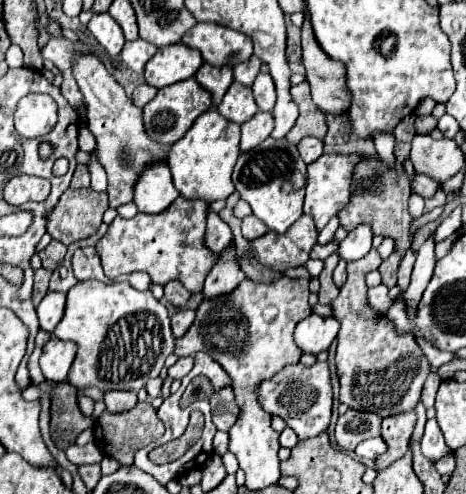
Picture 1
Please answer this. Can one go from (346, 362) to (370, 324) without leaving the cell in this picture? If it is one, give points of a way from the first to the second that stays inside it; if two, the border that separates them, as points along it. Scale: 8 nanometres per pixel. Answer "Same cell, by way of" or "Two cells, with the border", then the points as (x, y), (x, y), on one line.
Same cell, by way of (360, 344)

